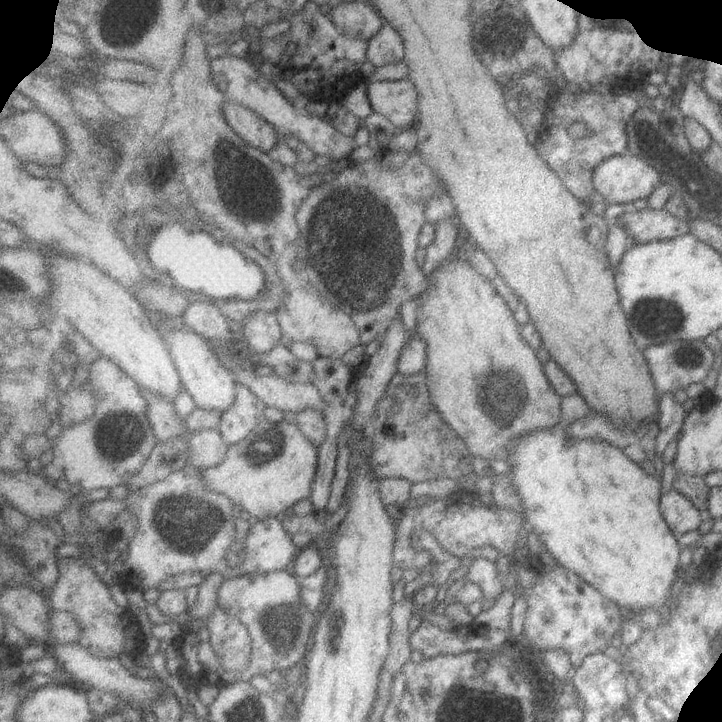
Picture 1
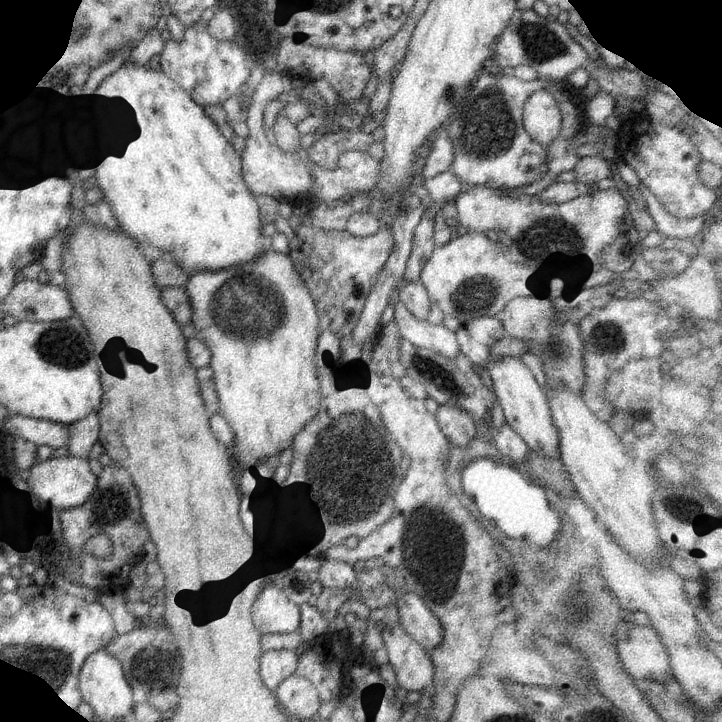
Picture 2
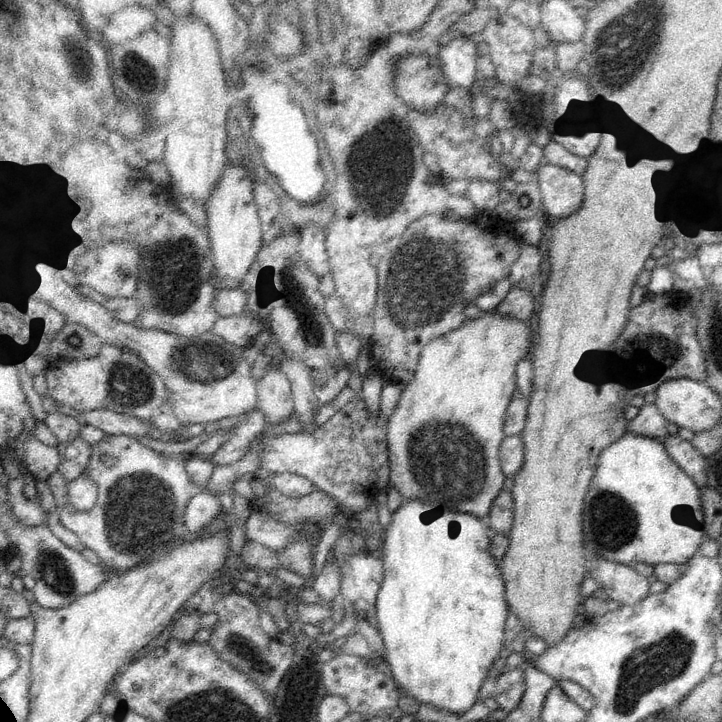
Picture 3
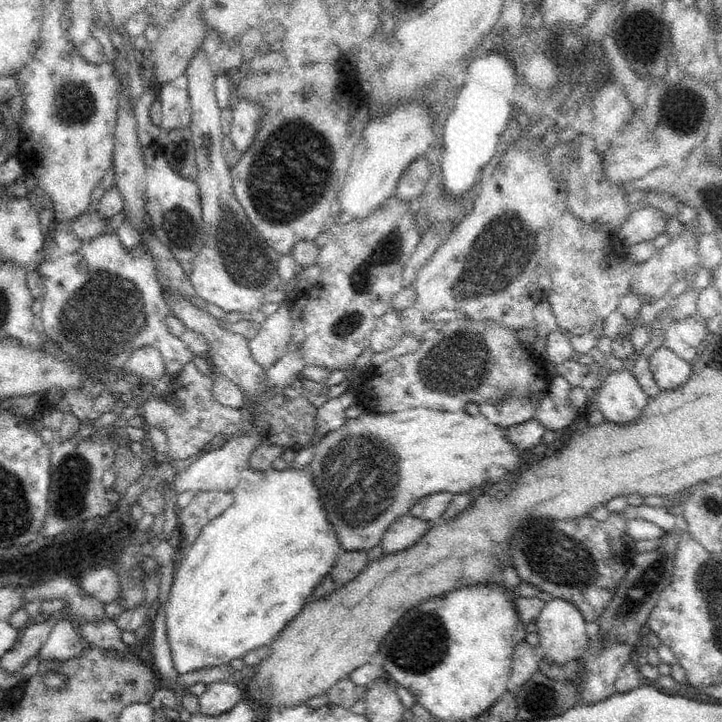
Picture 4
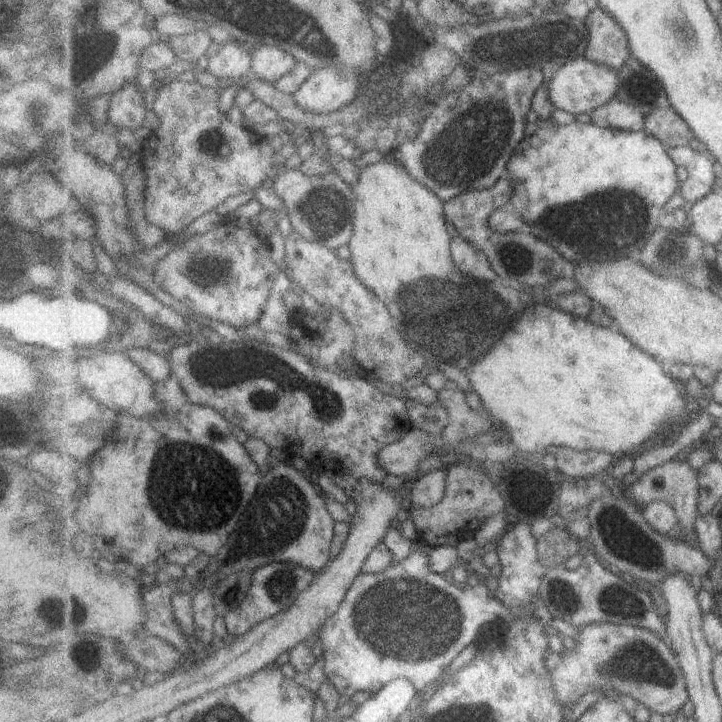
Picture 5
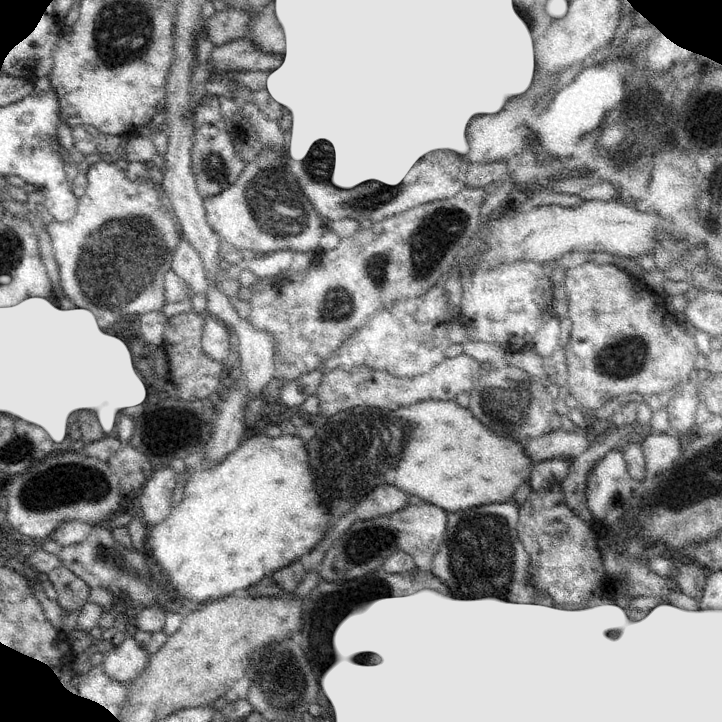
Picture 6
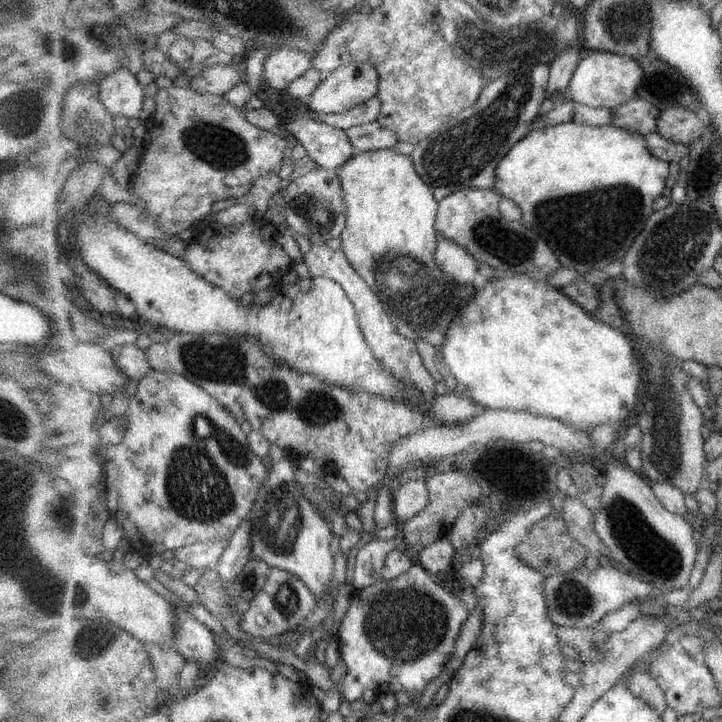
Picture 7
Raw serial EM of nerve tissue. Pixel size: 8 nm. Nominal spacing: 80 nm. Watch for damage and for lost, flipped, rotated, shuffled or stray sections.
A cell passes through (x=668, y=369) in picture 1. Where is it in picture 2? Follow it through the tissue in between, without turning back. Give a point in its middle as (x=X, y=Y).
(x=28, y=300)

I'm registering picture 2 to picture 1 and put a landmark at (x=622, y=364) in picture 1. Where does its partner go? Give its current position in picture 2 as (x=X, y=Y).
(x=106, y=314)

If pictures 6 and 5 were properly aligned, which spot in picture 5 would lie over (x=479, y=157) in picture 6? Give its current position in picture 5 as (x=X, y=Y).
(x=126, y=374)

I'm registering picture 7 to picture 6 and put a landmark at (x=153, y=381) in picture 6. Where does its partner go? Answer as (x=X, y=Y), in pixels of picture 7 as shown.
(x=486, y=526)

